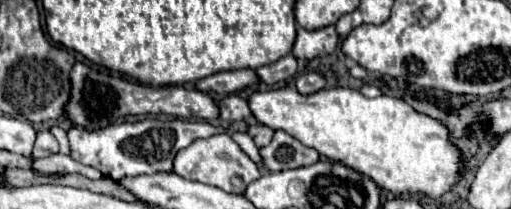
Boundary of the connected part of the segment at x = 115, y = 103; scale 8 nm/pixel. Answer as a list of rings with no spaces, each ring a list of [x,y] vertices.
[[[75,63],[71,73],[71,93],[65,103],[65,117],[75,127],[103,129],[127,115],[169,115],[177,119],[217,119],[217,107],[209,93],[185,87],[151,87],[141,83],[131,83],[123,77],[105,75],[85,63]]]

